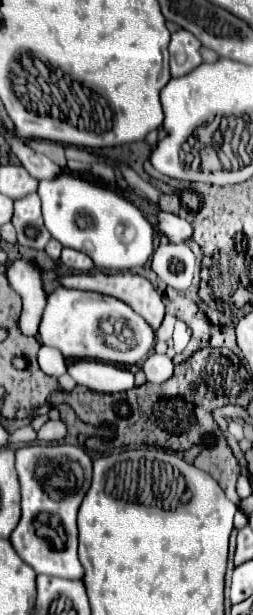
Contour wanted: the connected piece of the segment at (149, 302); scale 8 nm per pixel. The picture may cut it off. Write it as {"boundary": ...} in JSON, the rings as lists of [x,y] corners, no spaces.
{"boundary":[[[117,272],[117,274],[71,274],[59,278],[65,288],[77,288],[77,290],[93,290],[109,296],[117,296],[119,300],[127,302],[131,308],[135,308],[153,328],[159,328],[165,306],[161,302],[159,292],[153,288],[153,284],[131,272]]]}

